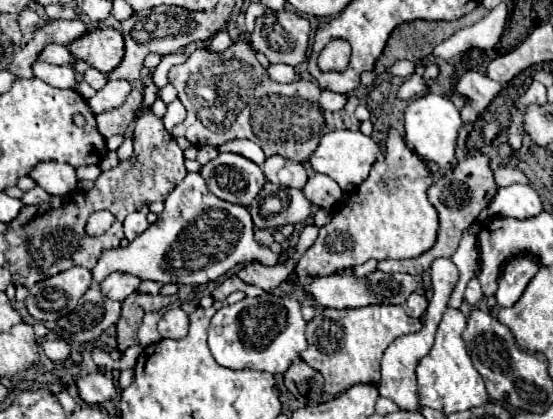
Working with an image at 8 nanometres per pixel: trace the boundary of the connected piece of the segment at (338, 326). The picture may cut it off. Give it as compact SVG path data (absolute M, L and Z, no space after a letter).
M364 306L354 310L322 308L314 320L308 322L306 338L310 346L302 354L302 360L324 376L324 392L336 396L356 384L378 384L384 350L398 336L418 332L420 328L422 322L410 318L402 306Z

